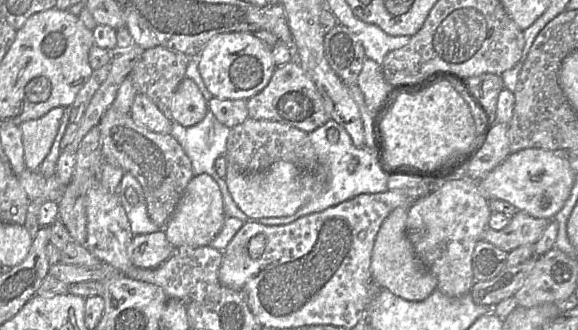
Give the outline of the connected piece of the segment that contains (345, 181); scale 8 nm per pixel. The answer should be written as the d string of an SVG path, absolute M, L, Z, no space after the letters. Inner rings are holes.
M330 119L324 125L308 133L308 135L316 152L318 165L327 172L327 190L306 202L293 215L261 217L257 218L257 223L264 225L285 225L302 216L323 211L360 194L383 193L389 190L388 181L391 176L385 171L378 155L371 149L356 147L348 132L336 121ZM353 158L358 160L358 164L352 172L349 172L349 163Z

